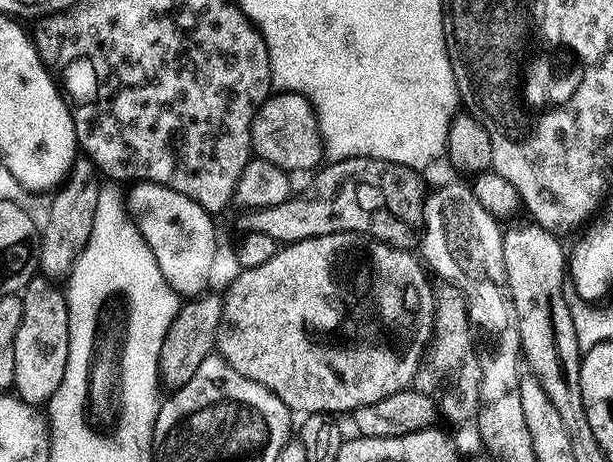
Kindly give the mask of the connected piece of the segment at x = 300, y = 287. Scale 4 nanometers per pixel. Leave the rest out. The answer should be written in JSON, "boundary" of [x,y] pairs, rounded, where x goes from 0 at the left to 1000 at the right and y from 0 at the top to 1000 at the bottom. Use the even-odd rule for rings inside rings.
{"boundary":[[[542,504],[525,513],[509,513],[467,528],[454,537],[452,550],[436,569],[423,569],[423,578],[393,582],[388,600],[374,617],[374,628],[364,634],[361,656],[361,697],[354,710],[352,762],[390,812],[403,812],[403,820],[416,820],[416,829],[429,829],[429,838],[440,842],[449,857],[462,864],[462,872],[480,896],[502,898],[506,894],[535,894],[538,898],[574,896],[576,887],[618,872],[631,855],[644,855],[651,846],[669,840],[675,831],[680,799],[687,790],[687,775],[693,771],[693,753],[706,729],[706,675],[713,662],[708,619],[700,619],[701,593],[695,576],[669,541],[646,539],[623,522],[604,519],[602,539],[587,530],[581,504]],[[558,591],[569,600],[574,591],[589,591],[582,600],[582,619],[577,626],[556,626],[550,597]]]}

